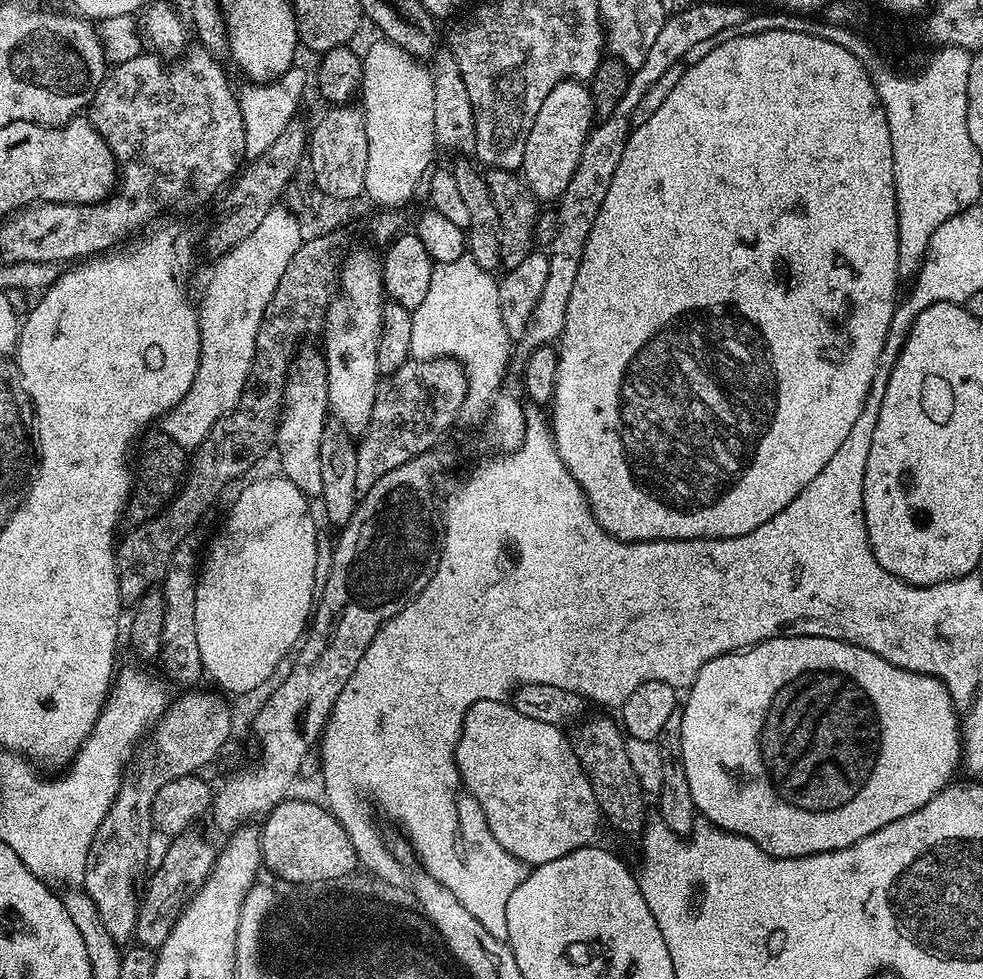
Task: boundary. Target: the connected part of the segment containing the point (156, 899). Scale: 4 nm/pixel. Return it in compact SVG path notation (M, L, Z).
M196 830L177 831L177 836L168 844L160 865L152 872L148 880L148 889L143 889L142 899L136 913L136 931L134 940L137 945L153 950L159 950L162 942L170 938L178 918L184 913L184 908L198 894L198 890L212 873L216 861L217 849Z

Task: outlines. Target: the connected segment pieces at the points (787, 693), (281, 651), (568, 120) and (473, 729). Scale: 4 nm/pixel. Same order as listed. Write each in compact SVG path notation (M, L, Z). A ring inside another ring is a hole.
M775 636L772 640L764 640L761 644L756 644L752 648L745 648L743 651L738 652L727 652L710 662L706 662L706 666L702 666L702 670L698 670L698 678L694 678L691 688L687 689L686 696L688 696L688 701L685 704L683 701L682 711L680 712L680 717L682 718L680 761L683 762L686 770L686 782L690 786L690 798L694 802L697 813L712 827L719 828L721 832L733 832L735 836L744 836L762 850L766 850L766 854L777 856L778 858L802 858L810 854L822 854L823 852L842 850L846 846L854 846L854 842L866 838L866 834L874 834L874 830L882 830L882 826L890 826L890 822L894 822L898 818L906 818L906 814L914 814L914 810L926 806L926 802L930 802L943 788L947 788L949 784L953 783L955 776L952 775L955 774L956 767L959 769L962 764L962 729L960 721L956 714L956 707L952 705L952 696L948 692L948 687L937 676L927 676L921 672L911 672L905 668L899 668L890 662L886 662L886 658L878 658L878 654L874 654L862 646L854 646L834 638Z
M283 476L277 478L262 478L244 487L237 496L220 534L206 550L203 568L198 573L196 581L196 605L194 610L194 630L198 638L198 654L200 655L200 667L209 676L217 689L228 692L252 692L260 688L276 672L276 667L289 659L290 653L301 643L306 629L310 623L310 617L314 611L314 597L318 592L318 534L316 524L310 510L309 499L302 494L292 482Z
M563 80L542 102L538 114L534 114L534 126L526 138L522 179L537 201L559 201L560 195L570 186L578 158L582 158L584 144L594 127L592 96L579 80Z
M502 700L472 704L458 738L456 769L467 792L482 806L486 826L498 838L498 846L514 854L525 866L554 862L554 858L587 848L595 841L592 839L596 836L596 823L602 820L600 807L567 735L557 725L526 718L526 714Z

